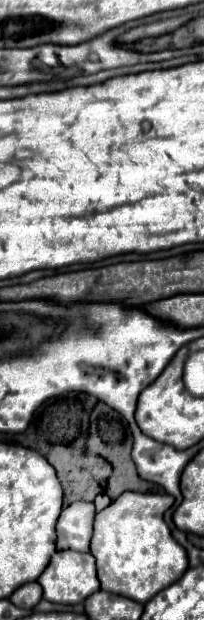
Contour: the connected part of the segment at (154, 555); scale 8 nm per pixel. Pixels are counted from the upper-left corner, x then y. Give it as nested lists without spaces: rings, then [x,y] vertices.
[[[124,492],[96,514],[90,552],[96,558],[102,590],[146,604],[188,570],[186,550],[172,538],[164,522],[164,512],[172,502],[170,494]]]

